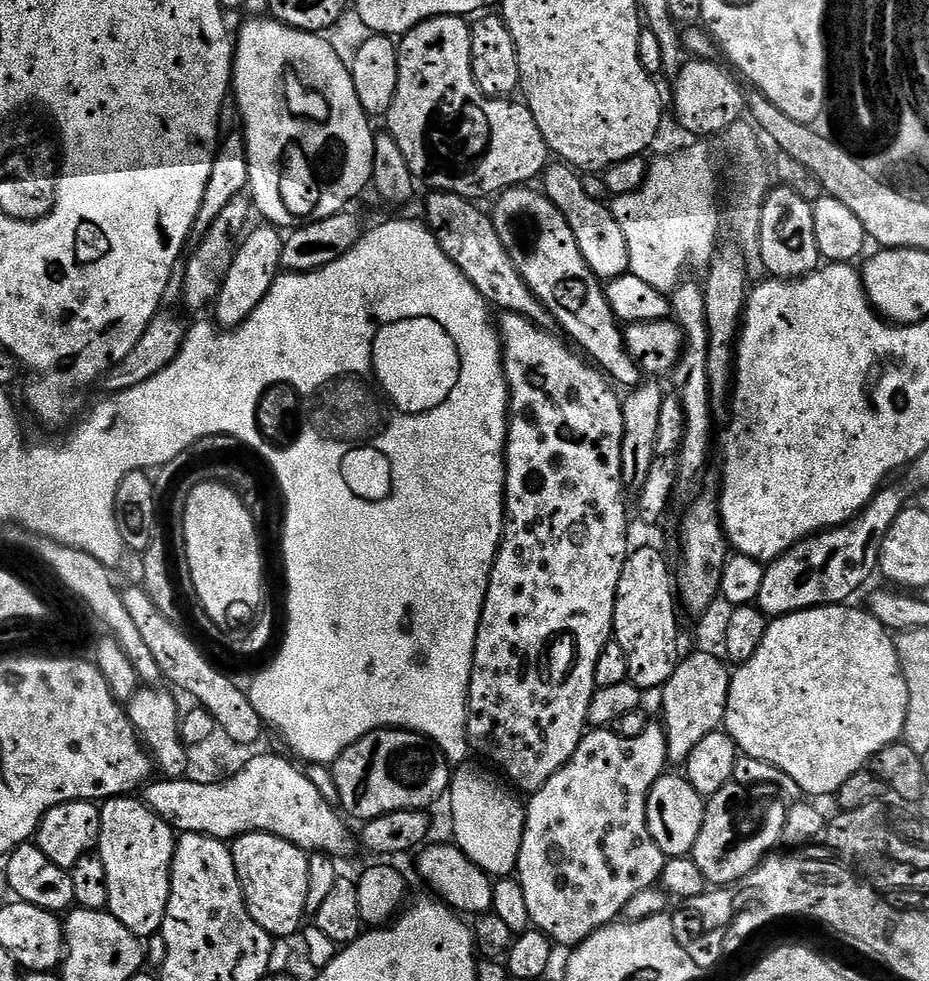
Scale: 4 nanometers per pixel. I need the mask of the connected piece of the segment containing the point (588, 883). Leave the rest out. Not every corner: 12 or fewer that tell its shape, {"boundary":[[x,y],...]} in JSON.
{"boundary":[[649,722],[585,731],[527,801],[515,875],[571,950],[653,887],[669,767]]}

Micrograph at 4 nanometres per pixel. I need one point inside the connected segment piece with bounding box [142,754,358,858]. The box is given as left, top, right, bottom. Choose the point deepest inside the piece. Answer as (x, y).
(269, 794)

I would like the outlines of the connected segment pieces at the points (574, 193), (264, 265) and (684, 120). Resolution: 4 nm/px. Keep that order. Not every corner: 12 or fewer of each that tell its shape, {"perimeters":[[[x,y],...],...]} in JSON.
{"perimeters":[[[563,162],[544,169],[586,266],[601,282],[629,275],[630,250],[611,207]],[[275,226],[239,241],[214,305],[237,328],[281,275],[285,237]],[[723,63],[680,65],[670,104],[692,138],[727,133],[746,112]]]}

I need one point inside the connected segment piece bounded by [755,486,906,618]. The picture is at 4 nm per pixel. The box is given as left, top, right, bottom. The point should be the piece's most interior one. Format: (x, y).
(828, 568)

